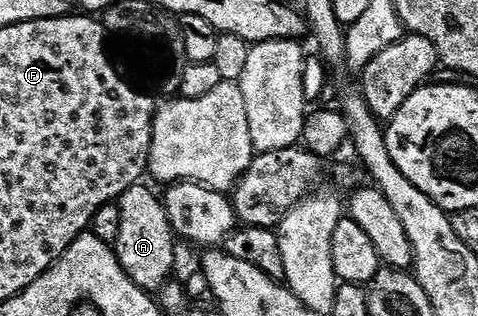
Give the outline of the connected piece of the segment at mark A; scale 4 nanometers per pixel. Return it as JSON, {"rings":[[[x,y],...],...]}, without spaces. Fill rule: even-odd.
{"rings":[[[142,182],[133,184],[128,190],[124,190],[122,196],[118,197],[116,203],[120,210],[120,234],[112,247],[114,253],[118,255],[120,266],[128,274],[128,278],[132,278],[132,282],[136,282],[138,288],[143,288],[146,292],[154,294],[165,288],[171,279],[170,271],[174,268],[174,243],[176,243],[176,237],[172,226],[168,222],[166,206],[160,199],[159,193],[157,196],[152,189],[145,188],[144,185],[145,183]]]}

